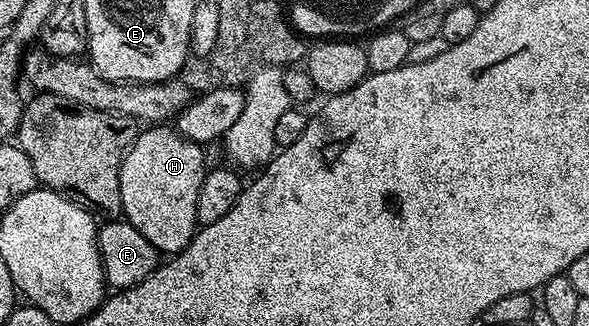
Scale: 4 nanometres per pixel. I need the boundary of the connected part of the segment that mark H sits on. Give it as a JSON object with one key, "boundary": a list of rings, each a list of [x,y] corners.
{"boundary":[[[152,124],[137,133],[120,169],[123,217],[154,244],[161,255],[178,254],[196,235],[198,192],[206,173],[205,147],[183,138],[168,124]]]}

